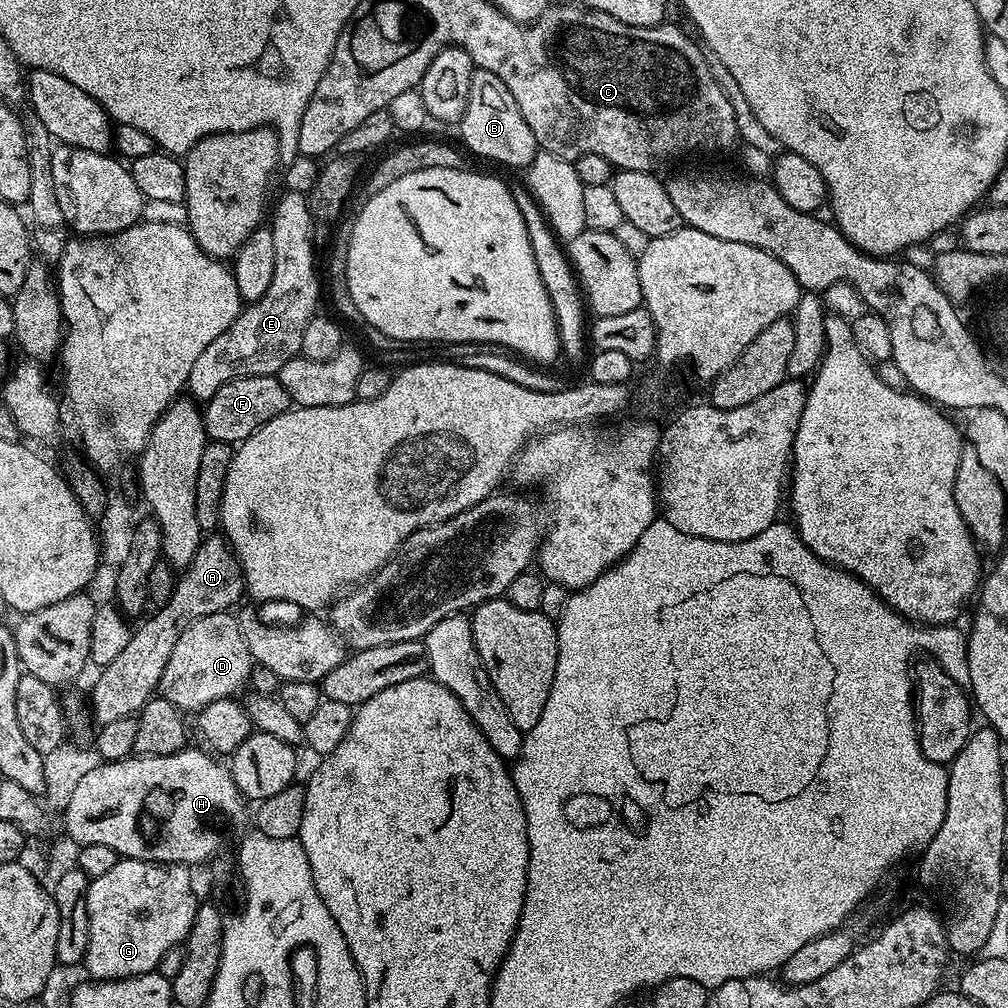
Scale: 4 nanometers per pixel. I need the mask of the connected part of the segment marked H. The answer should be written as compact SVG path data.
M185 746L181 752L169 756L133 754L127 760L101 762L96 769L79 779L74 794L63 805L62 828L65 828L66 836L81 846L108 844L117 857L155 864L199 866L219 857L220 823L227 816L242 815L246 800L241 796L227 763L221 762L203 747L192 747Z

